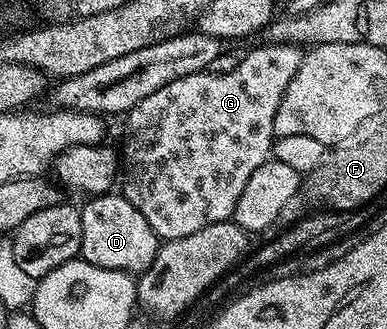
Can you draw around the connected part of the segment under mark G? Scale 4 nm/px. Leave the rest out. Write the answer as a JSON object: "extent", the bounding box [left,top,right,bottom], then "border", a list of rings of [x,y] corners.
{"extent":[123,42,303,240],"border":[[[266,42],[264,46],[257,47],[254,51],[244,52],[241,55],[239,65],[235,65],[235,69],[231,73],[223,73],[222,75],[202,73],[191,77],[179,77],[179,81],[171,81],[171,85],[163,85],[163,89],[155,89],[155,93],[151,93],[151,97],[143,97],[143,101],[139,101],[139,105],[132,107],[124,116],[123,175],[125,171],[125,188],[123,188],[123,194],[127,201],[131,201],[131,205],[135,205],[135,209],[139,209],[139,213],[143,213],[143,217],[147,217],[147,225],[151,225],[158,240],[187,237],[187,233],[199,233],[199,229],[203,229],[207,225],[232,220],[233,210],[239,201],[239,193],[243,193],[243,185],[247,185],[251,173],[255,173],[255,169],[259,169],[259,165],[263,165],[271,157],[275,142],[273,134],[275,113],[279,109],[281,98],[287,93],[287,85],[291,85],[291,79],[295,77],[295,73],[299,73],[303,51],[300,46],[291,43]]]}

